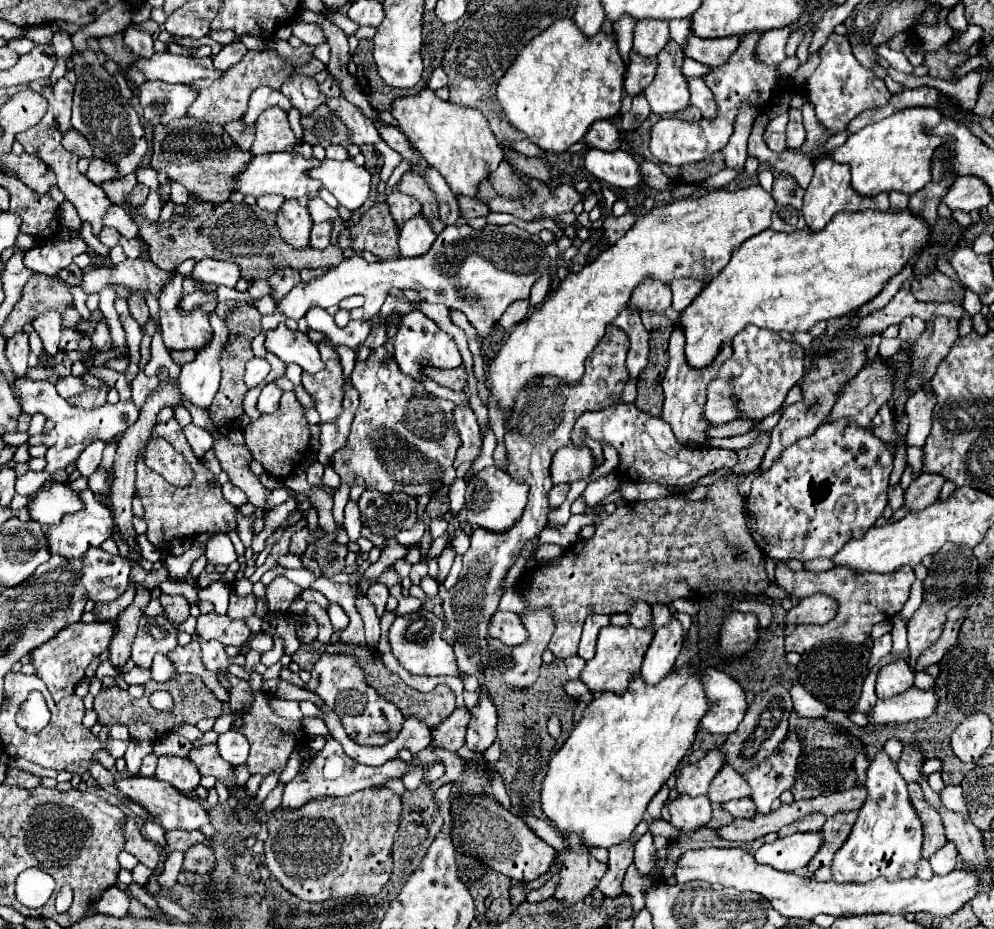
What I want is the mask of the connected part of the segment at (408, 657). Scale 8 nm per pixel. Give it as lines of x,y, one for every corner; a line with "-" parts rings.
416,611
412,615
396,617
396,621
390,627
388,641
392,645
394,657
402,663
404,669
408,669
414,675
460,675
456,669
456,657
452,647
444,641
444,623
430,611

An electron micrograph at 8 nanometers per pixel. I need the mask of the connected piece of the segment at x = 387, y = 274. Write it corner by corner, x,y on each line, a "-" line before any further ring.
448,225
436,237
430,251
420,257
398,257
369,263
358,255
352,255
348,257
348,261
342,261
340,265
328,269
322,277
300,281
290,293
276,301
276,311
298,321
310,307
328,309
330,305
338,305
346,297
364,295
366,305
362,319
370,321
380,311
390,289
410,287
416,289
426,303
440,303
448,309
462,311
476,327
478,335
488,337
492,333
492,327
496,325
496,319
490,321
488,317
482,317
482,299
490,299
490,305
494,305
492,309
506,309
514,301
528,299
532,285
544,275
548,267
550,257
542,239
516,225
486,225
480,231
472,229
470,225

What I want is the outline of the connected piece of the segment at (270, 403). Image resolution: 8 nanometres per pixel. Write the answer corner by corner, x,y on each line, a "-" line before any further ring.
268,383
260,397
258,397
258,411
262,415
266,413
274,413
278,409
278,403
280,403
280,395
282,395
282,389
276,385
276,383

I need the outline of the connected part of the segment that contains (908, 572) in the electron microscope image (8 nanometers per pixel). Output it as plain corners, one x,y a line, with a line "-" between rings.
776,561
776,583
782,589
786,589
792,597
804,599
812,593
828,593
830,597
836,597
840,605
836,617
828,625
788,625
784,641
786,652
796,652
802,655
811,651
818,643
828,641
828,639
838,639
838,637
844,639
845,642
861,645
870,637
870,629
876,623
880,623
882,619
890,619
902,611
910,595
910,585
914,581
916,581
916,575
912,567
908,565
888,575
856,573
854,569
848,569
848,567
834,567
826,573
810,573
810,571
796,573
788,569
782,561

